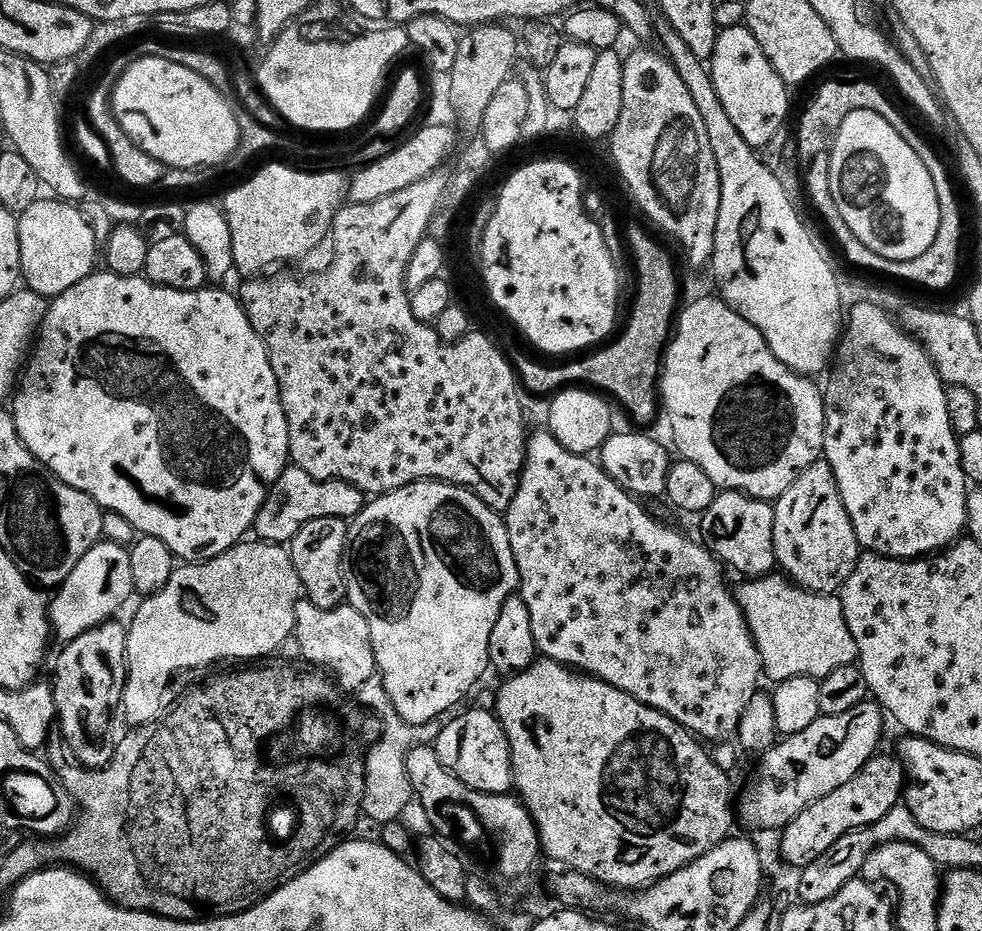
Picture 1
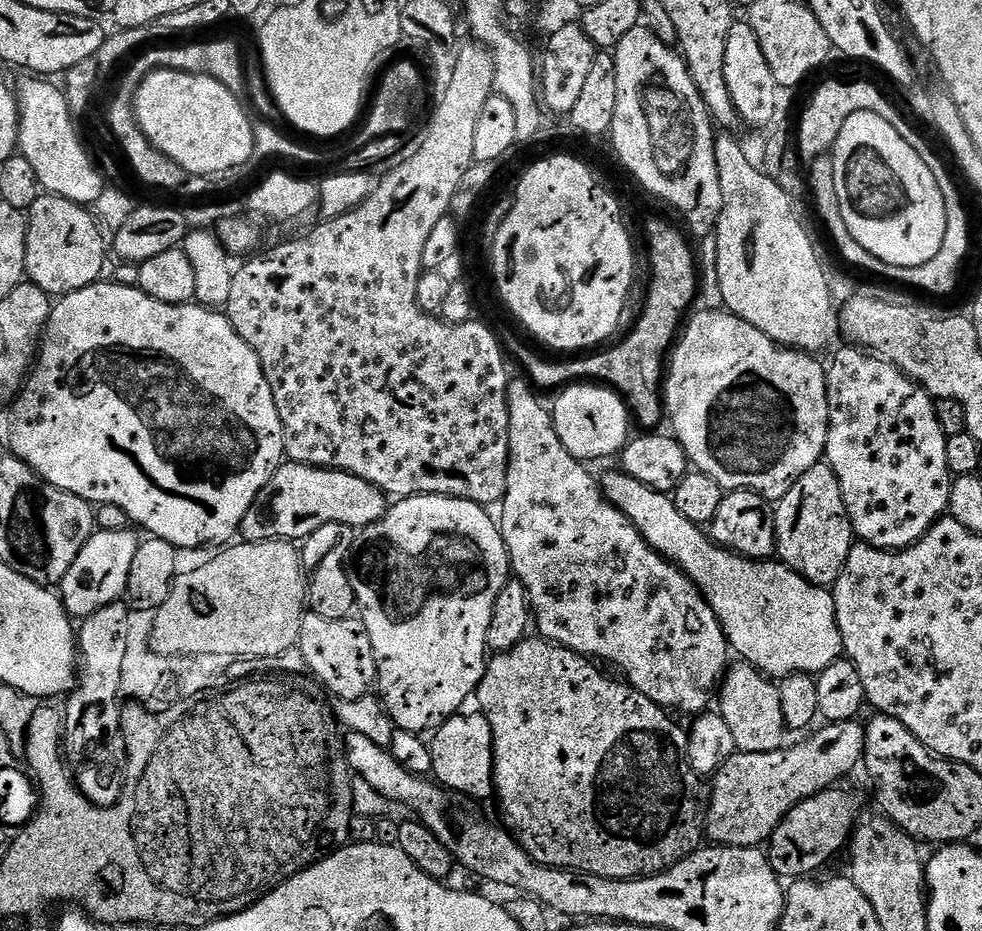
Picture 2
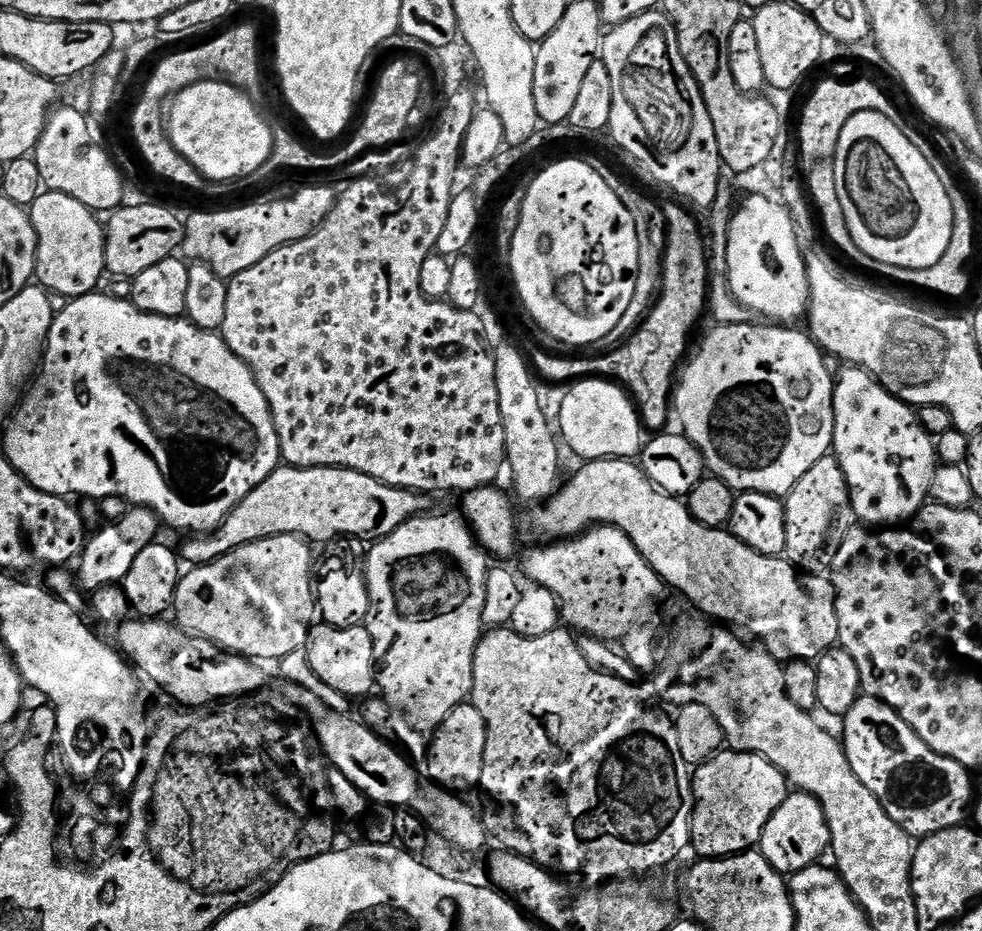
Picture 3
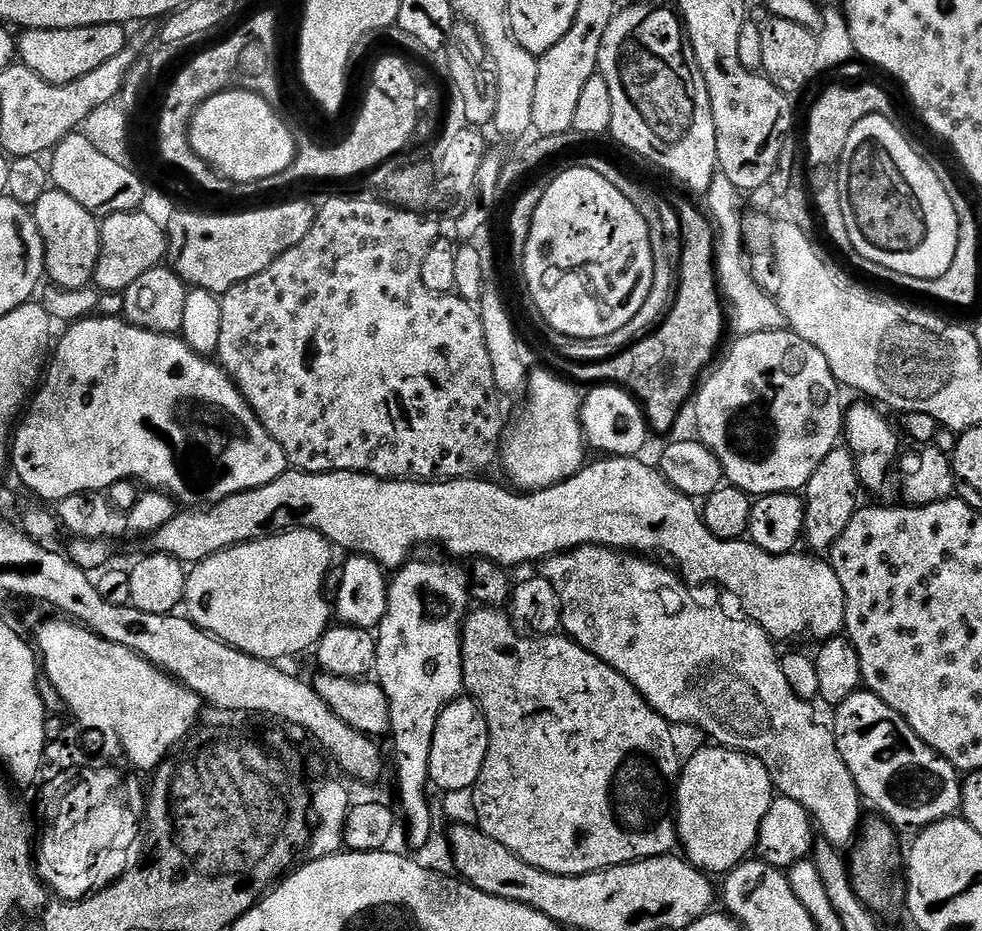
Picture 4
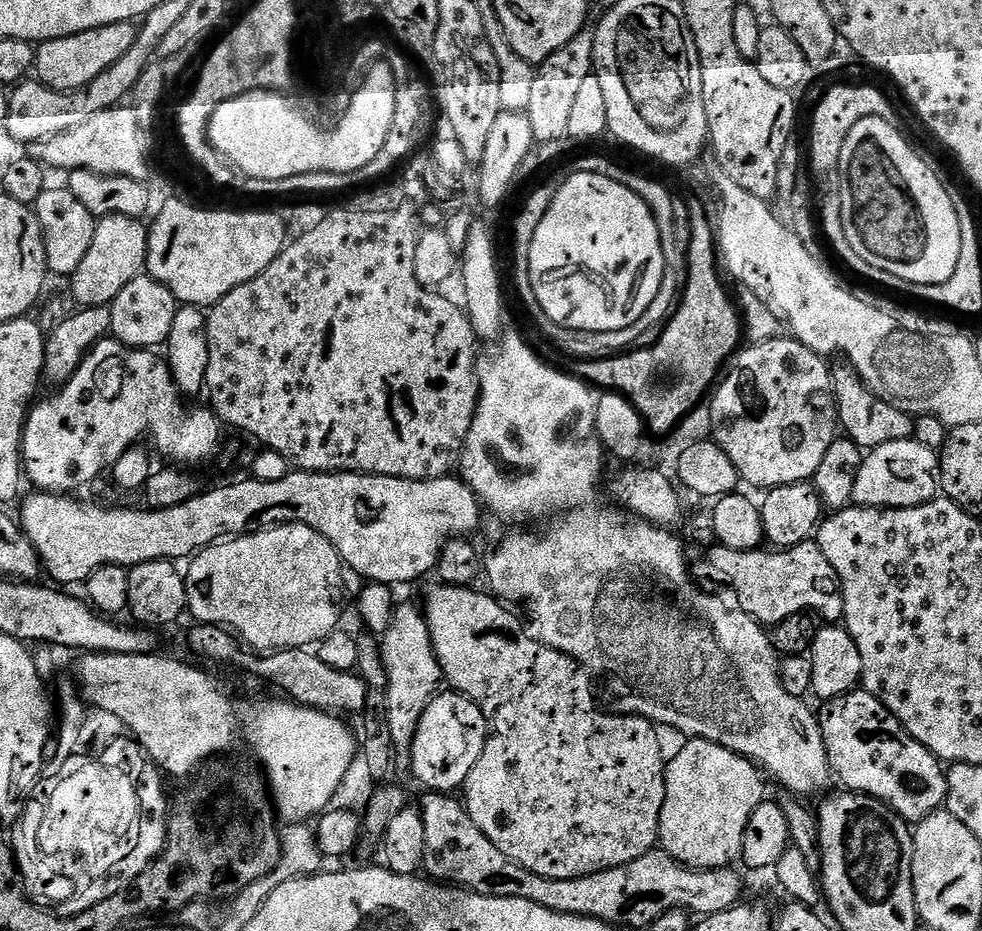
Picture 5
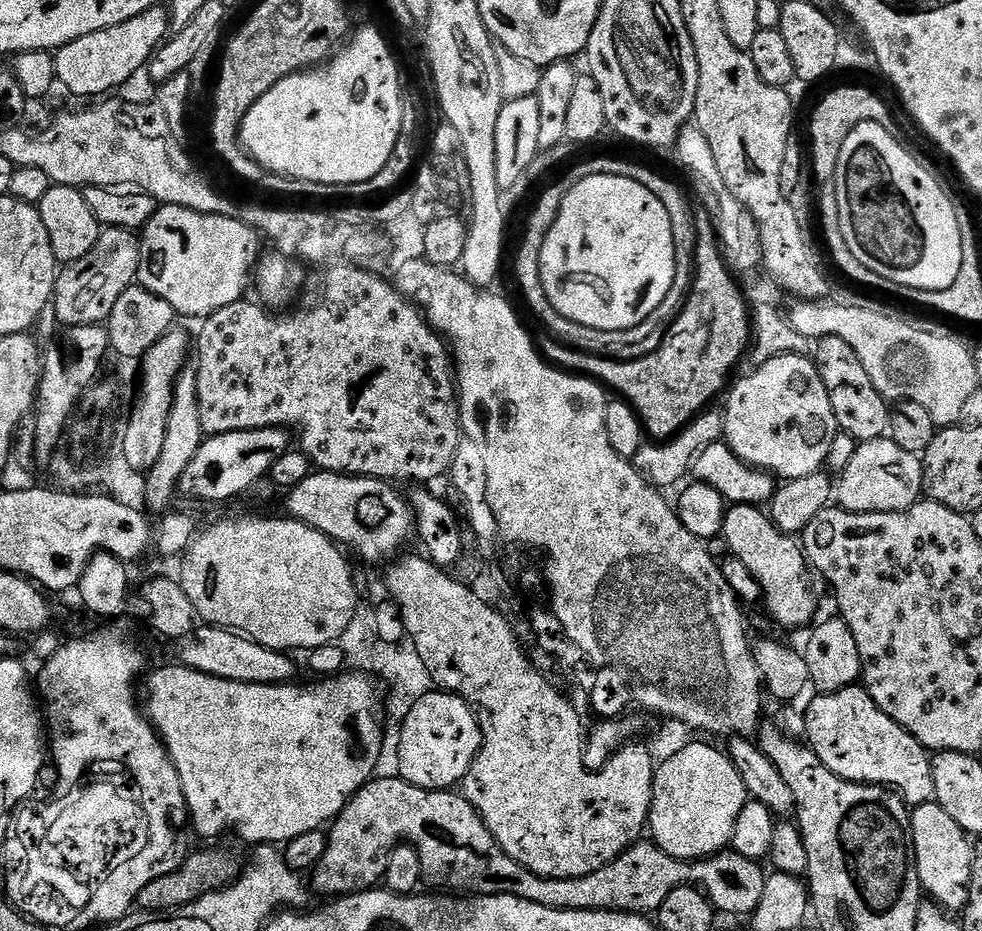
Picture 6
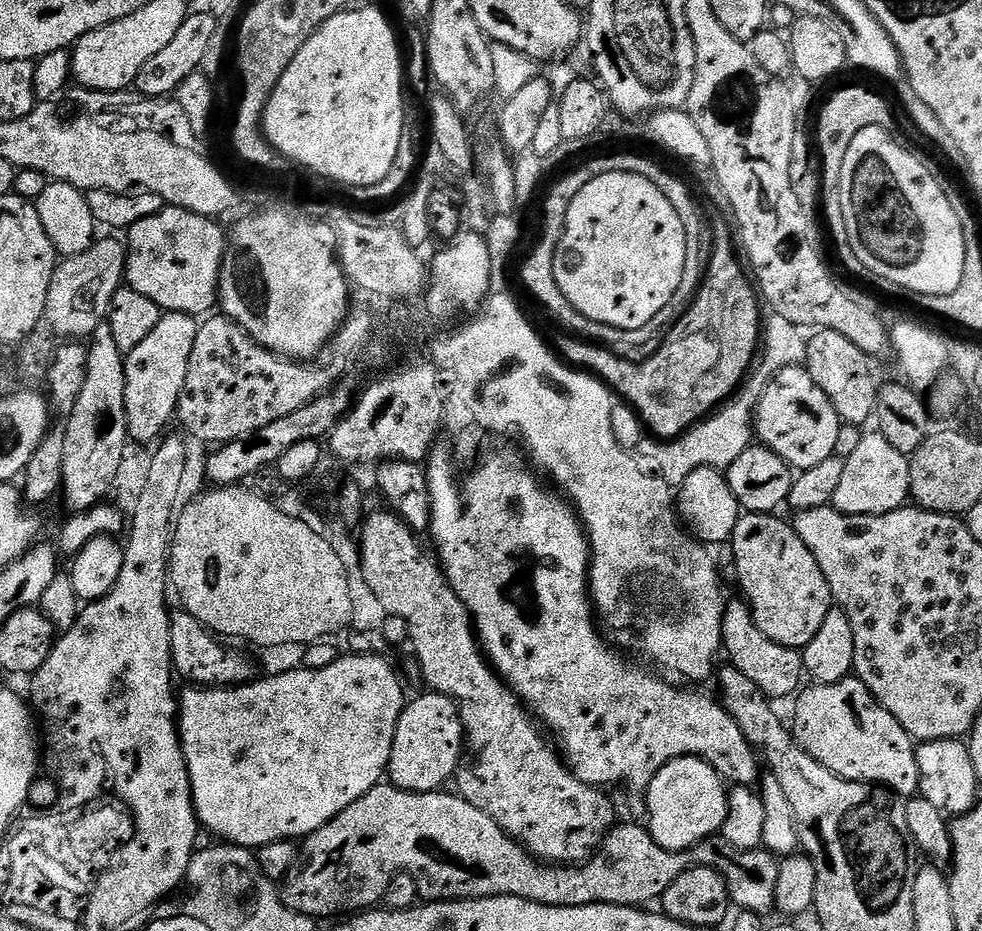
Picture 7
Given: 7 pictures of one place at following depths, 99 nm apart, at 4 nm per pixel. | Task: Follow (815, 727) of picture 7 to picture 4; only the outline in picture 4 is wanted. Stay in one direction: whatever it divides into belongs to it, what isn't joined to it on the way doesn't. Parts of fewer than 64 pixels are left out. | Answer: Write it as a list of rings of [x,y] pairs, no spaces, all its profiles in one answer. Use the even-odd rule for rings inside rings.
[[[857,690],[835,709],[834,735],[842,762],[850,770],[861,797],[877,808],[893,828],[923,830],[961,811],[961,773],[940,756],[898,713],[873,692]]]

